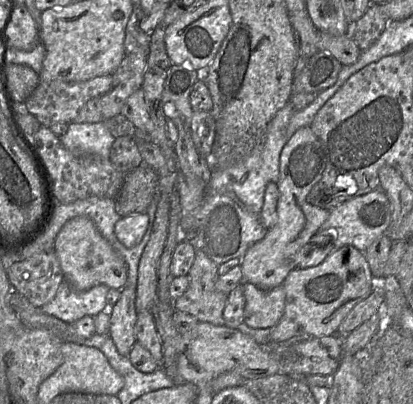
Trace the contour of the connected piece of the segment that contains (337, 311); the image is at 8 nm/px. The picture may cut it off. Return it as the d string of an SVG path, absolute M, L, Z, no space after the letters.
M353 246L335 248L319 265L310 268L295 268L284 280L285 308L279 322L270 329L270 341L278 344L294 337L324 337L336 335L338 327L360 301L369 296L371 290L363 290L363 276L367 282L377 282L371 274L365 254Z

